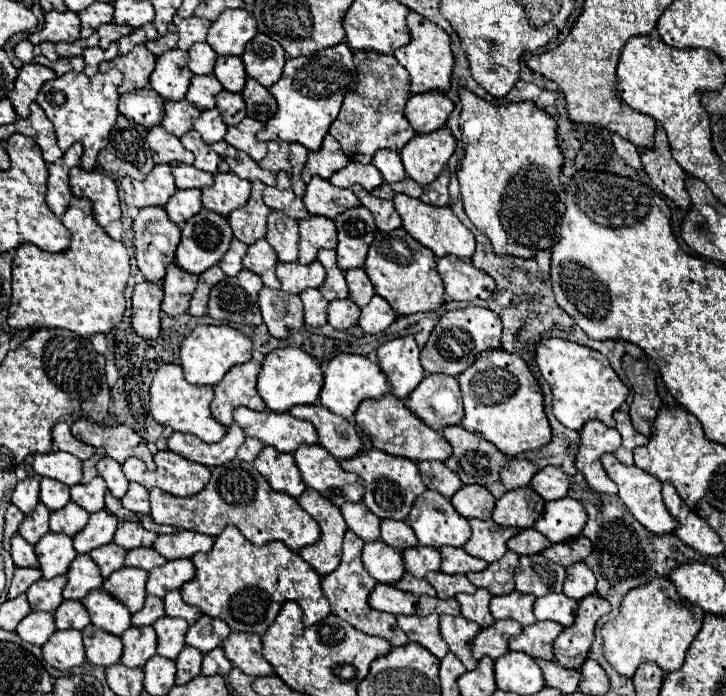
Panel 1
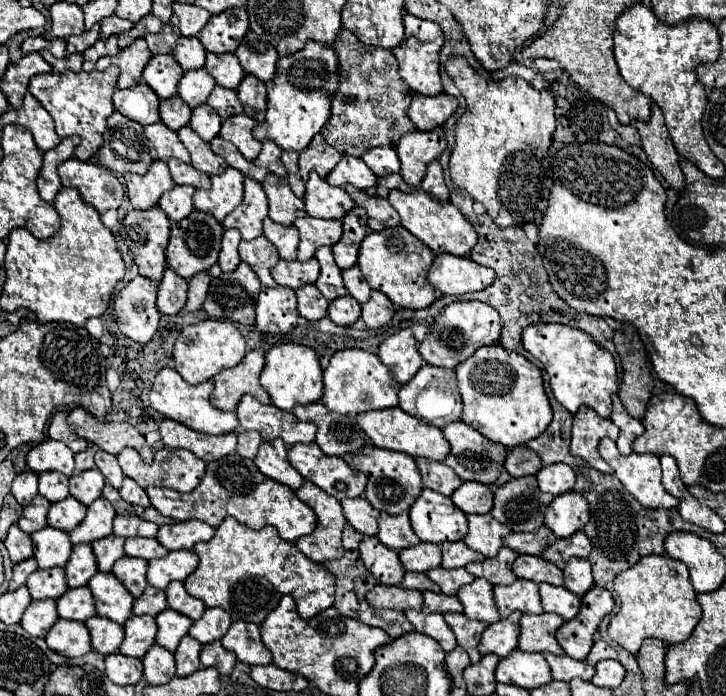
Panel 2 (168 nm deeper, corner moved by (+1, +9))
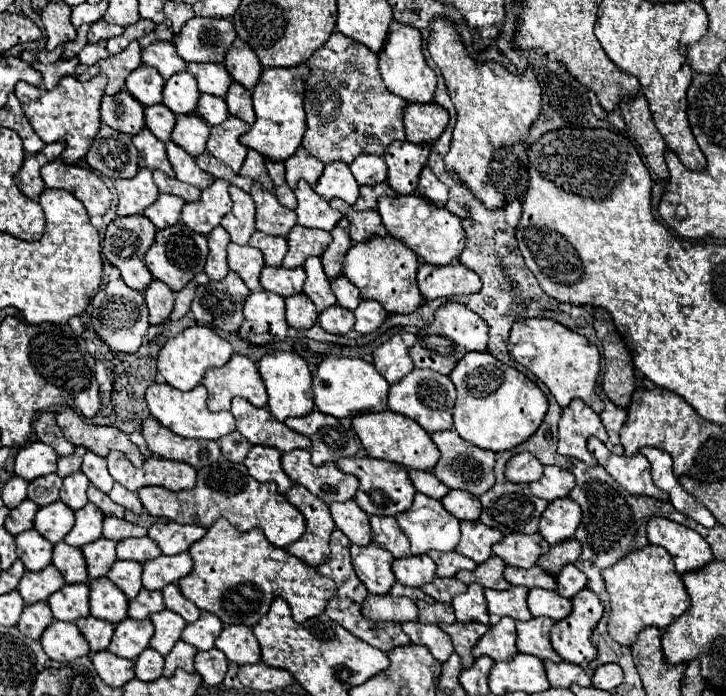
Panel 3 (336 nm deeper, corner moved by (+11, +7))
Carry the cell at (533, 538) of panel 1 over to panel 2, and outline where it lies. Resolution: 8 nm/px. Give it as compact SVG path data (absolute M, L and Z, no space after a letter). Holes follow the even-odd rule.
M539 527L531 533L509 533L507 537L503 537L505 547L527 555L541 555L541 551L555 541L557 537L547 527Z

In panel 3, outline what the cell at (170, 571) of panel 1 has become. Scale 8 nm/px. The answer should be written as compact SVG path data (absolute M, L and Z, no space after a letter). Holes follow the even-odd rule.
M189 553L177 555L159 555L157 559L143 563L143 587L149 591L163 589L169 583L179 583L193 567L193 559Z

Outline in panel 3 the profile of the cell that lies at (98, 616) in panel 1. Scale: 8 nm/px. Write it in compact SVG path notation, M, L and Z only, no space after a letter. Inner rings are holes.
M107 577L91 581L91 615L111 623L119 623L127 617L129 601L125 593L113 585Z

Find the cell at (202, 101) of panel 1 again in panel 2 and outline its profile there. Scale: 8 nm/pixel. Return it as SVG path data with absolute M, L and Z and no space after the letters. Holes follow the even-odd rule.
M205 69L185 71L183 79L179 81L179 97L183 97L183 101L193 109L207 101L213 87L215 87L215 81Z

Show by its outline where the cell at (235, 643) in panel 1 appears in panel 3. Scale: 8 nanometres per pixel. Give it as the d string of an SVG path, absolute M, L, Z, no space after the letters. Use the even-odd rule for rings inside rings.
M225 625L215 641L215 647L225 653L231 663L249 665L261 661L259 641L247 625Z

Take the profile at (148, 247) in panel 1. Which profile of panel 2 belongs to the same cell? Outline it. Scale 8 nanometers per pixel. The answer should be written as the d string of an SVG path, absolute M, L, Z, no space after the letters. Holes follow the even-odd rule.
M159 205L147 211L129 211L123 219L121 237L133 251L139 273L151 281L159 281L165 271L165 249L169 243L171 221Z

